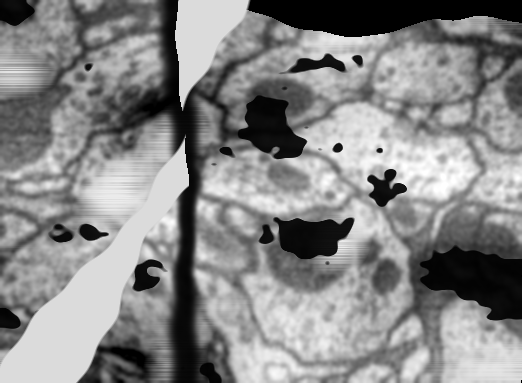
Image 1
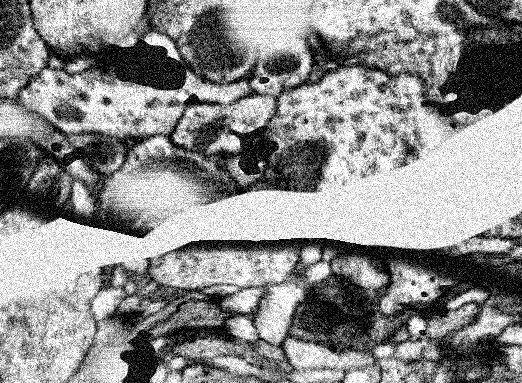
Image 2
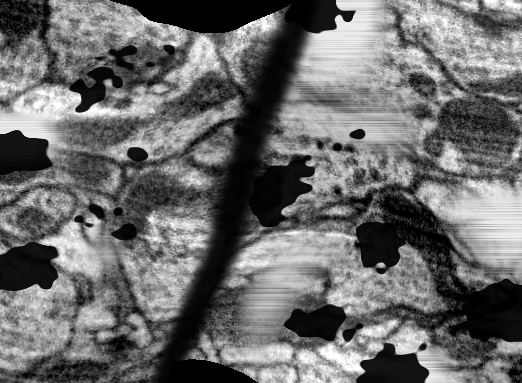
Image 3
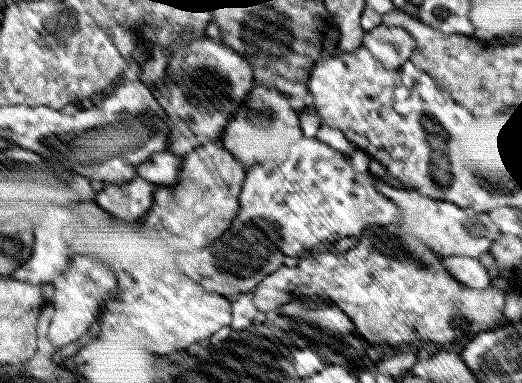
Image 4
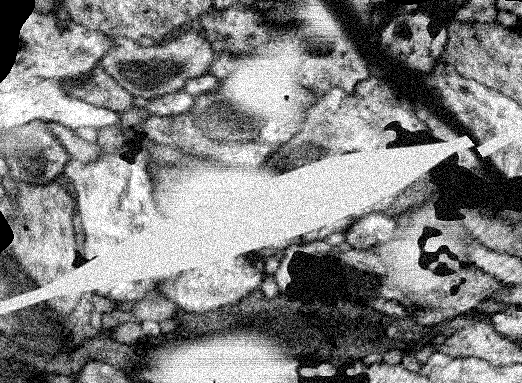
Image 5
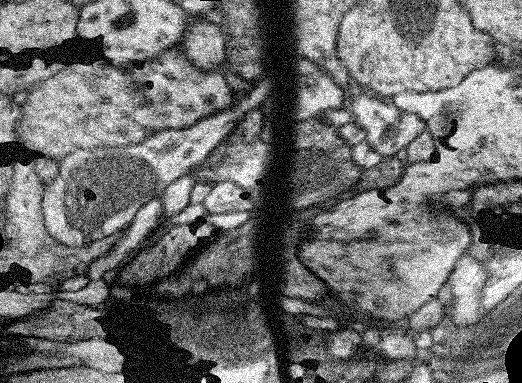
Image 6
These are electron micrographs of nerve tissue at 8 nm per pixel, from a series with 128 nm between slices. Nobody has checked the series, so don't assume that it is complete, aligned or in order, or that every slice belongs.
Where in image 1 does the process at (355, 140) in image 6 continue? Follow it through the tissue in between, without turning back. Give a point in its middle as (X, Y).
(267, 181)

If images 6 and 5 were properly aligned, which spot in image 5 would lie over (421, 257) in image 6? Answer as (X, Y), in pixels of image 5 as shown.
(100, 204)

